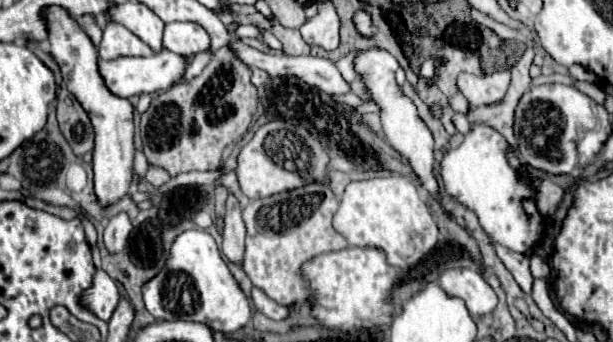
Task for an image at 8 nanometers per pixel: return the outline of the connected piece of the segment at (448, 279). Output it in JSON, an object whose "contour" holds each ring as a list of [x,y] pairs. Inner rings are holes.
{"contour":[[[445,269],[441,273],[439,285],[453,297],[465,301],[473,317],[491,313],[497,305],[497,295],[491,285],[481,277],[479,271],[465,269]]]}

